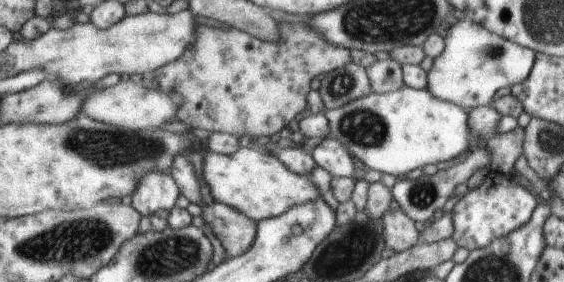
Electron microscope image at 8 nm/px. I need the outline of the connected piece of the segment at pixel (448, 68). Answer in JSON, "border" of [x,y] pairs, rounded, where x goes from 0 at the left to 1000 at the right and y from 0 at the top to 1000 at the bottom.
{"border":[[[816,60],[793,99],[785,181],[755,259],[761,330],[823,390],[874,365],[885,316],[927,294],[945,238],[950,184],[863,110],[855,89]]]}

